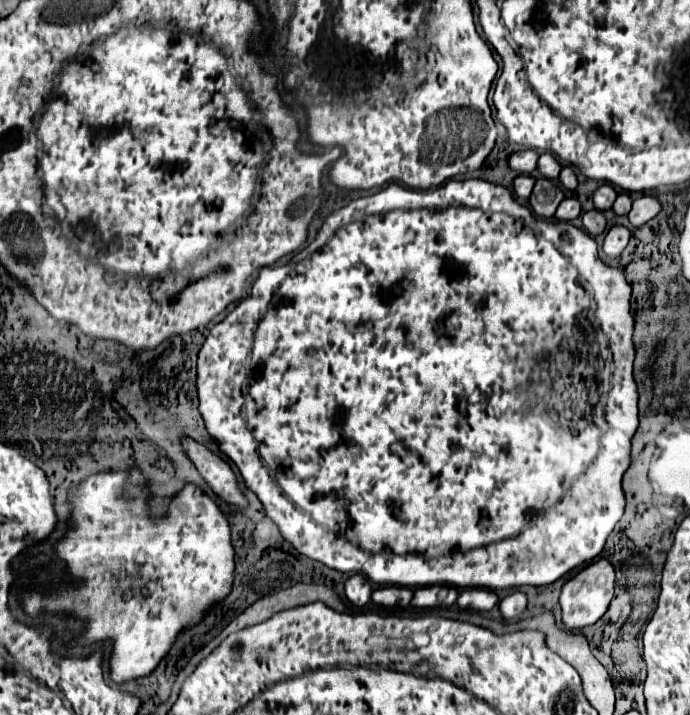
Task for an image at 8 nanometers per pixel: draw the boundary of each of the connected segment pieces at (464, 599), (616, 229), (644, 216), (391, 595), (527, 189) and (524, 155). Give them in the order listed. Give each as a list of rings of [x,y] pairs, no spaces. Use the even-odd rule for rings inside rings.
[[[471,589],[471,591],[461,591],[457,605],[463,609],[475,609],[475,611],[489,611],[497,605],[497,595],[493,591],[483,591],[483,589]]]
[[[613,225],[607,235],[605,235],[605,243],[603,243],[603,251],[609,255],[609,257],[619,257],[621,251],[627,247],[629,243],[629,229],[623,227],[623,225]]]
[[[643,195],[639,199],[633,201],[633,209],[629,211],[629,221],[635,225],[635,227],[641,227],[645,225],[647,221],[651,221],[657,213],[661,211],[661,203],[657,197],[653,195]]]
[[[379,587],[371,593],[371,599],[383,607],[407,607],[413,597],[409,587]]]
[[[517,175],[513,185],[515,185],[515,195],[519,199],[529,199],[533,185],[535,185],[535,177],[533,175]]]
[[[531,149],[519,151],[519,153],[513,153],[509,157],[509,165],[517,173],[533,173],[537,169],[537,159],[539,159],[537,151],[531,151]]]

